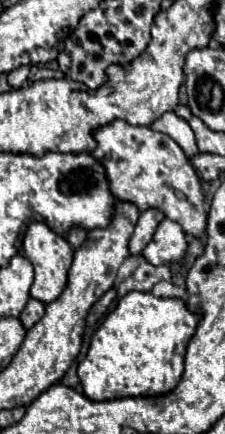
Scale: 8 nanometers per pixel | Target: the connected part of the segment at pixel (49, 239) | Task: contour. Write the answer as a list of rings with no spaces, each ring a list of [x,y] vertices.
[[[32,222],[28,226],[28,230],[26,230],[26,236],[24,236],[24,256],[34,266],[34,284],[30,288],[30,296],[44,302],[44,304],[54,302],[62,294],[62,290],[66,286],[68,268],[70,268],[72,256],[74,256],[72,246],[60,234],[56,234],[48,224]]]

